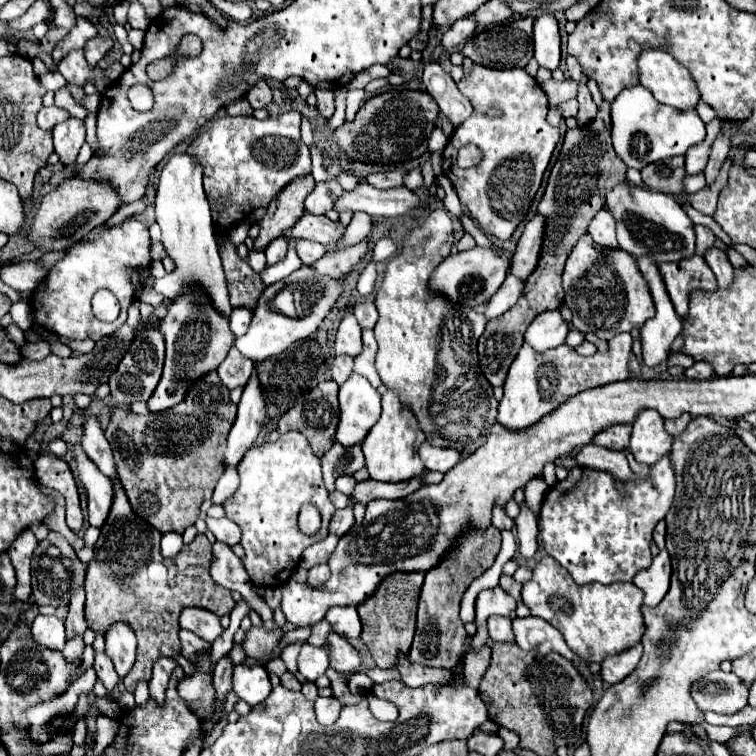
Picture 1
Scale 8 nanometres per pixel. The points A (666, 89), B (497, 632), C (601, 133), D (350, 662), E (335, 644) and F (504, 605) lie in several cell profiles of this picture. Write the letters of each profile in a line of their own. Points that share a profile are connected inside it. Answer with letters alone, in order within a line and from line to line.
A
B
C
D E
F

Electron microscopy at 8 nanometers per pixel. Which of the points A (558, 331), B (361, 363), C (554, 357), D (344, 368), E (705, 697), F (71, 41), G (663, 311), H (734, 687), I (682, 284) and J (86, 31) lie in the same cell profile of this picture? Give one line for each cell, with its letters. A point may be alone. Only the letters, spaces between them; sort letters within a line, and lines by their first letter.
A
B
C
D
E H
F J
G
I

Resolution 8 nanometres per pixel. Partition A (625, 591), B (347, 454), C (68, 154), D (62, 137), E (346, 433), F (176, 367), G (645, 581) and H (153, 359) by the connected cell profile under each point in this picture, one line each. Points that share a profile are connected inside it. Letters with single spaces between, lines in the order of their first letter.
A
B
C D
E
F
G
H

